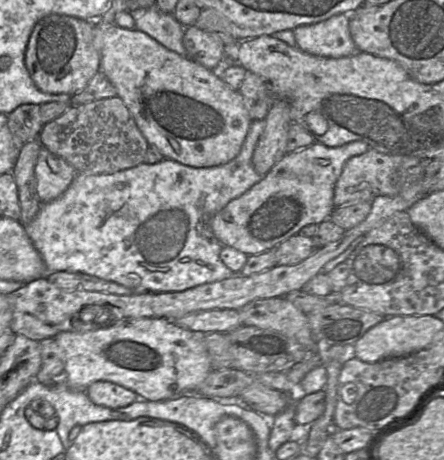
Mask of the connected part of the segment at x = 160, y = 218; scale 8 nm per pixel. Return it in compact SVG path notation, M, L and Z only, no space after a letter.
M264 118L252 121L239 154L233 160L220 166L192 167L172 159L164 158L155 164L141 163L137 166L109 174L77 174L70 186L60 197L48 203L43 203L34 219L25 225L26 233L41 255L47 272L66 271L83 273L106 281L115 282L135 291L146 292L182 292L202 284L212 283L234 276L234 272L232 272L220 258L223 245L212 232L210 221L214 215L220 212L231 200L241 196L263 178L263 175L254 169L252 156L265 127L266 122Z

